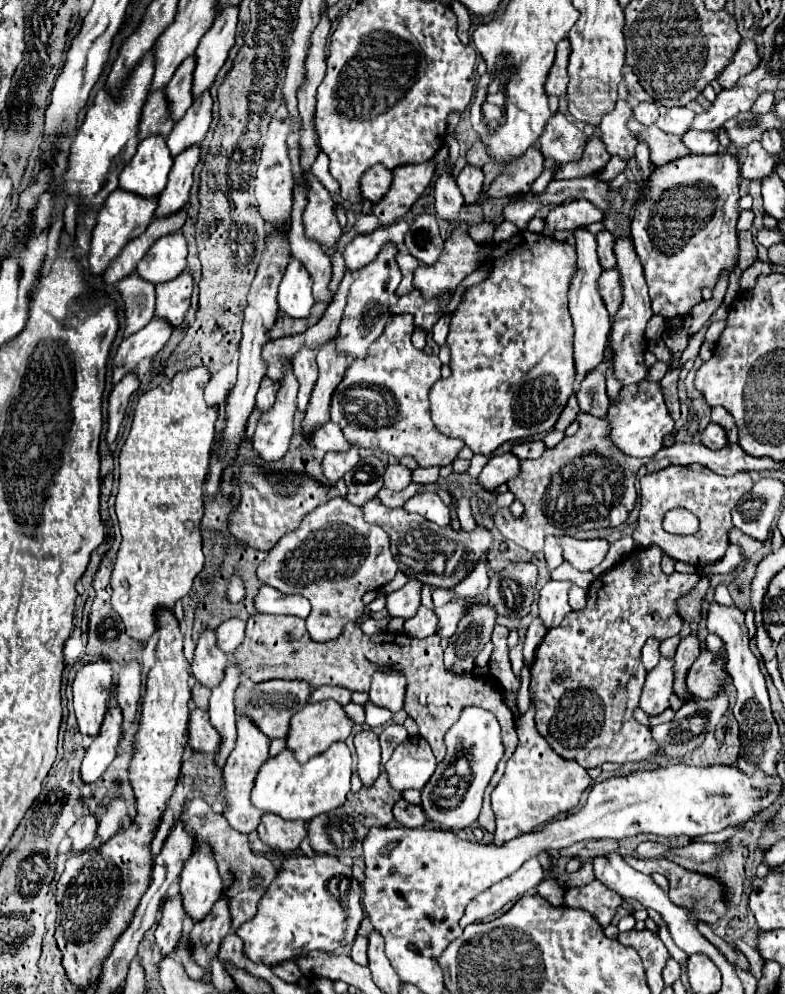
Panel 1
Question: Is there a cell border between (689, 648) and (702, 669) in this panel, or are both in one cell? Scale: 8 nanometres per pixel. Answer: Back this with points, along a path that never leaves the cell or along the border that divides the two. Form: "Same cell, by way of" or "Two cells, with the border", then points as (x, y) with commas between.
Two cells, with the border (700, 699), (698, 696), (690, 695), (689, 687), (686, 687), (686, 677), (691, 666), (701, 655), (703, 648)

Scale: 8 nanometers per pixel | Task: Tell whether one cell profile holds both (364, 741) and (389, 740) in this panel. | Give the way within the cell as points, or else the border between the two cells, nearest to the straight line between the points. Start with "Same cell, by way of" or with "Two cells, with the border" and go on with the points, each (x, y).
Two cells, with the border (378, 735), (380, 740), (380, 747), (382, 750), (381, 756), (383, 766)

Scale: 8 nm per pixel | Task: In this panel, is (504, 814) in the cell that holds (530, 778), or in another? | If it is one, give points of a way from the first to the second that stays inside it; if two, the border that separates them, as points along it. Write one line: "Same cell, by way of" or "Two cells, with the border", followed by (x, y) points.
Same cell, by way of (519, 797)

